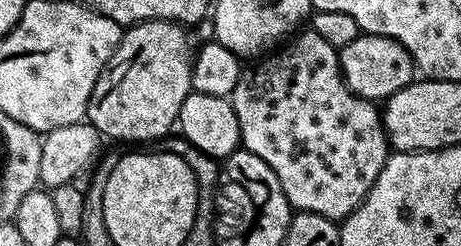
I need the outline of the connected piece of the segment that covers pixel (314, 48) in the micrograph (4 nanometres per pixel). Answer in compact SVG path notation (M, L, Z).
M305 28L305 31L294 42L288 42L286 41L281 46L286 45L282 50L274 49L272 52L266 53L260 60L254 61L252 63L254 66L250 70L249 67L242 69L239 84L235 84L231 101L235 108L235 116L239 120L241 146L250 150L255 156L259 156L259 160L263 160L263 164L267 164L267 168L271 168L271 172L275 172L275 176L279 176L283 196L287 196L289 205L294 211L315 212L319 216L344 220L351 216L351 212L355 212L355 208L359 208L359 204L365 199L367 192L371 192L371 184L375 184L379 172L383 172L383 164L389 159L391 147L385 138L385 126L381 123L381 110L378 103L371 102L367 98L360 98L358 94L349 90L349 85L345 82L341 71L341 55L338 47L327 44L327 40L323 40L323 36L319 36L312 28Z

